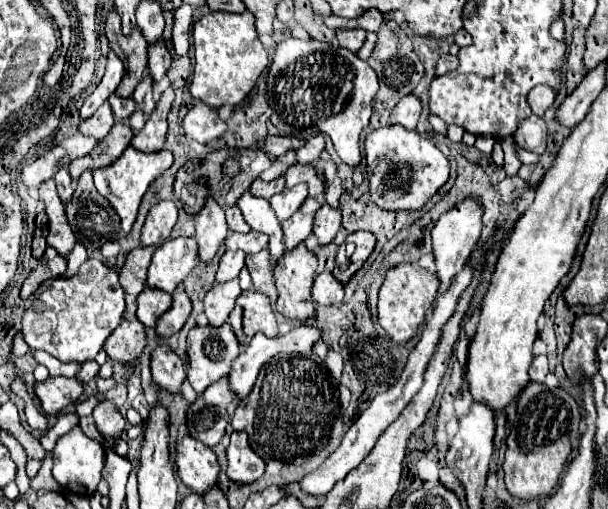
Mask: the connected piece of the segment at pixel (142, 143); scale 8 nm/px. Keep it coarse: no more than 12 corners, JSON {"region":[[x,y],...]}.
{"region":[[167,88],[133,148],[145,154],[163,150],[173,90]]}

